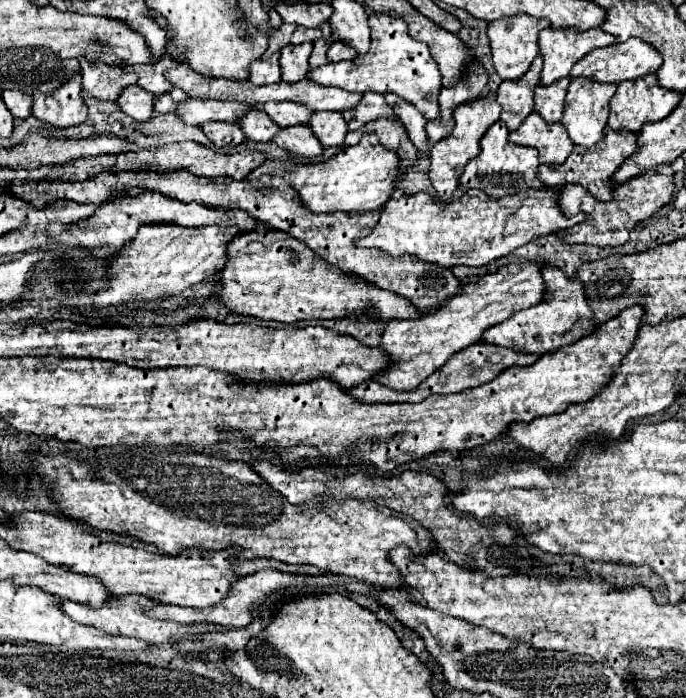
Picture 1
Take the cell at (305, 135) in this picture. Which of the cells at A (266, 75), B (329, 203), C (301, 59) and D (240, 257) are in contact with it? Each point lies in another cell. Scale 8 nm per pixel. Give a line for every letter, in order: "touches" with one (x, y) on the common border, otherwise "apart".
A: apart
B: touches (302, 161)
C: apart
D: apart

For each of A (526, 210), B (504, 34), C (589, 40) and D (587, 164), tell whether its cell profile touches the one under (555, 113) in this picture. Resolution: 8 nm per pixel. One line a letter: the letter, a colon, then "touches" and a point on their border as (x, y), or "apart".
A: apart
B: apart
C: touches (553, 82)
D: apart

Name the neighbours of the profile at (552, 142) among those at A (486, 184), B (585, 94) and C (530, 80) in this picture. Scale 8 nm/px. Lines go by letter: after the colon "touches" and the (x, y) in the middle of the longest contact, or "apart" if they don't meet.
A: touches (525, 146)
B: touches (567, 133)
C: touches (521, 123)

